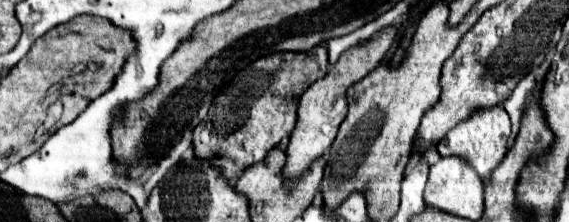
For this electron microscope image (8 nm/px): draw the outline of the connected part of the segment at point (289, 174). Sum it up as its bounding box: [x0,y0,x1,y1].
[284,33,390,181]

